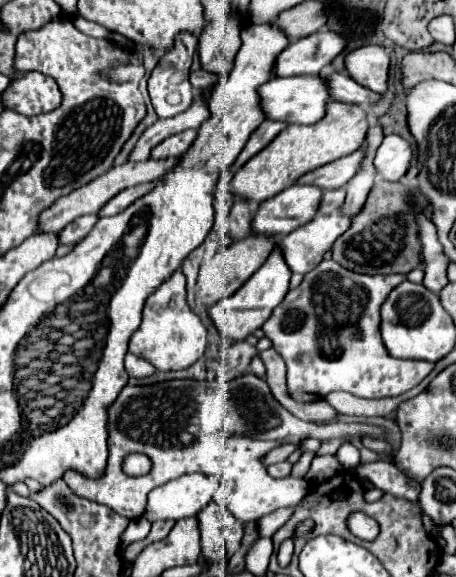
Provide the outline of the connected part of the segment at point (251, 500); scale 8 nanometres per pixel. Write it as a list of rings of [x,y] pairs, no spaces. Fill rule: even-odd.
[[[246,372],[246,374],[230,380],[230,412],[226,416],[226,426],[224,426],[222,432],[220,432],[220,428],[210,428],[208,424],[202,424],[198,420],[198,414],[194,414],[196,404],[176,404],[176,410],[172,410],[170,402],[172,402],[170,380],[148,384],[148,386],[130,386],[130,384],[126,384],[120,390],[120,396],[108,406],[108,464],[106,464],[104,476],[100,476],[98,480],[92,480],[92,478],[80,476],[78,472],[68,470],[64,474],[64,480],[70,484],[70,488],[74,488],[76,494],[82,494],[88,500],[100,502],[100,504],[112,508],[116,514],[126,516],[126,518],[132,520],[132,518],[140,518],[144,514],[146,496],[156,486],[162,486],[162,484],[166,484],[174,478],[180,478],[182,474],[194,474],[194,472],[200,472],[200,474],[206,474],[206,476],[214,474],[220,480],[214,502],[224,504],[224,508],[228,508],[228,512],[232,512],[240,522],[252,522],[252,520],[258,520],[262,516],[272,514],[278,508],[296,506],[304,498],[304,494],[308,494],[308,490],[310,490],[308,482],[303,478],[288,476],[276,479],[268,476],[264,464],[260,462],[260,458],[268,450],[272,450],[280,444],[286,444],[286,442],[288,444],[300,444],[306,438],[324,440],[324,438],[334,438],[334,436],[362,436],[362,434],[378,438],[378,436],[384,434],[382,428],[366,426],[366,424],[342,424],[342,422],[314,424],[314,422],[304,422],[304,420],[296,418],[294,414],[290,414],[286,408],[282,408],[280,402],[272,396],[268,384],[252,372]],[[132,452],[140,452],[140,454],[146,454],[150,458],[152,468],[150,468],[148,474],[128,476],[122,470],[124,458]]]

